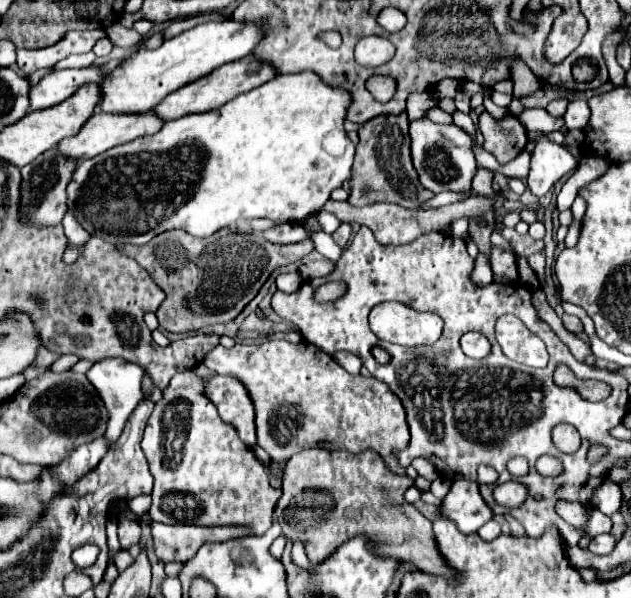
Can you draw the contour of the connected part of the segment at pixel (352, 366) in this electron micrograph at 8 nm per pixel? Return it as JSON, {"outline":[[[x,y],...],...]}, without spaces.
{"outline":[[[337,352],[337,354],[335,354],[335,360],[337,360],[349,374],[359,374],[359,370],[361,370],[361,360],[359,360],[355,354],[351,354],[351,352]]]}

